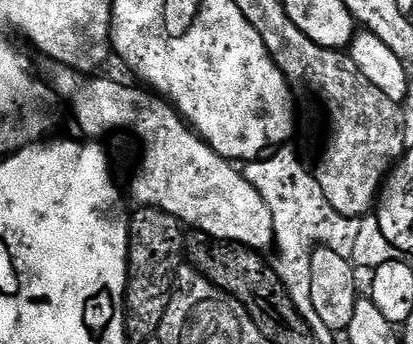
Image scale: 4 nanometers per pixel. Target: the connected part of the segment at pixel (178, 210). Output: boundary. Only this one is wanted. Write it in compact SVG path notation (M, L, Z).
M134 86L131 90L131 102L133 102L133 104L147 104L145 112L143 112L141 118L139 118L139 120L141 120L141 136L143 136L141 142L145 142L145 154L139 152L139 128L134 130L131 137L131 164L133 165L133 169L129 172L129 188L133 191L134 198L138 200L136 203L146 208L158 208L159 210L163 210L167 214L179 218L182 225L188 226L190 229L192 229L191 227L197 228L193 230L207 236L212 236L214 240L230 240L236 244L242 244L248 248L256 248L258 250L265 250L265 247L270 247L270 245L274 243L271 212L268 210L267 202L260 197L259 190L245 177L244 171L242 171L236 163L224 160L208 142L202 140L201 137L197 135L196 131L186 123L181 113L178 112L168 100L154 94L152 91L146 90L144 87Z

